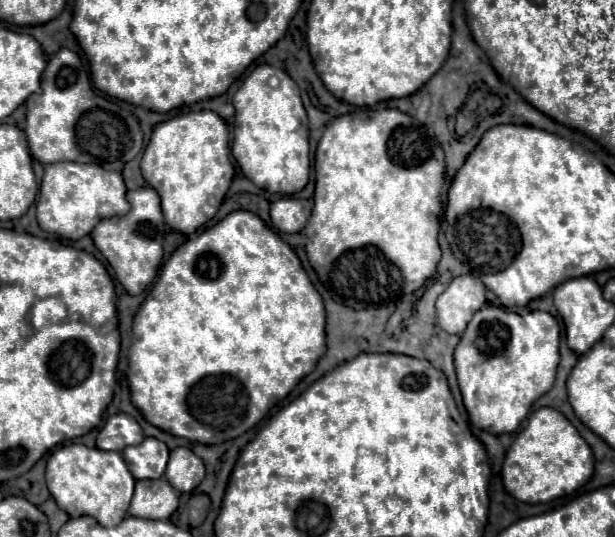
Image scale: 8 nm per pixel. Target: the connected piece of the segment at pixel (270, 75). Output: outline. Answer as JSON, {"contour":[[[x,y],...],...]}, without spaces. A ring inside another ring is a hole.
{"contour":[[[257,66],[233,96],[235,138],[233,156],[243,174],[259,188],[271,194],[295,194],[309,180],[309,120],[303,108],[299,88],[279,68]]]}

